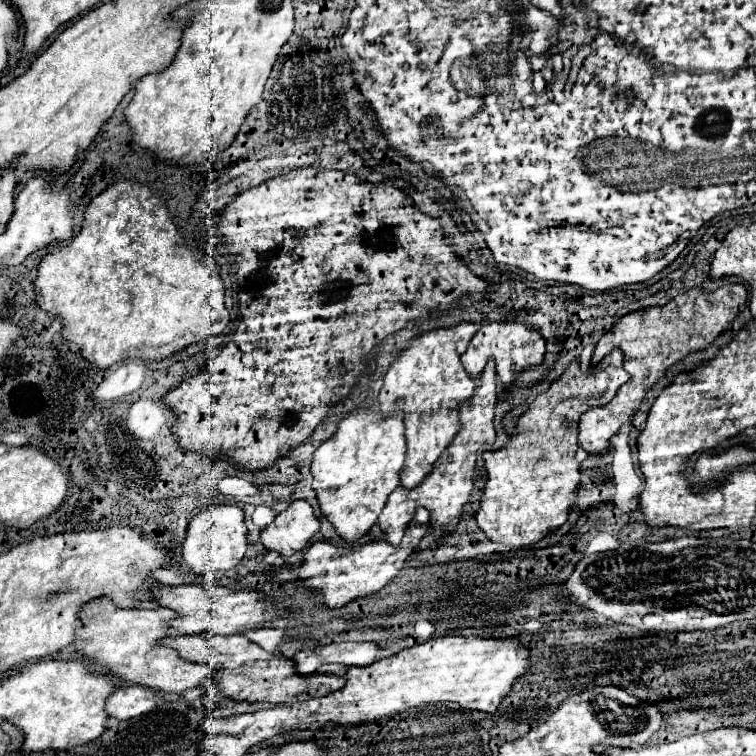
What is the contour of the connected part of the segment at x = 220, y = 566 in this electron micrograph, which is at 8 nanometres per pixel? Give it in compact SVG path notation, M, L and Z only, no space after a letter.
M215 505L209 511L199 513L187 527L183 543L183 561L195 575L215 579L219 573L233 569L245 555L247 527L243 523L243 509L237 505Z

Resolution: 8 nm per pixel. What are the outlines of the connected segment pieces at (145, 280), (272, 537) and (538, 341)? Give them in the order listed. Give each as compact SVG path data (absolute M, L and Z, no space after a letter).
M117 181L117 183L109 185L101 195L97 195L89 203L89 207L85 211L85 221L83 221L81 233L73 241L69 241L65 247L61 247L57 253L51 253L51 255L43 257L43 261L39 263L39 269L37 269L37 277L35 277L35 303L43 311L47 311L51 317L61 319L61 325L63 325L61 337L67 343L75 345L77 353L91 367L97 367L97 369L107 369L113 363L121 363L125 359L161 361L161 359L171 357L173 353L177 353L177 351L181 351L181 349L185 349L185 347L189 347L193 343L205 341L205 339L209 339L213 335L221 335L223 329L229 323L229 313L227 313L227 309L223 305L223 283L221 283L217 267L211 267L205 261L197 261L191 255L191 251L185 247L185 243L181 239L181 233L177 231L177 227L173 225L173 221L171 221L171 217L167 213L165 201L161 197L157 197L149 187L133 183L133 181Z
M293 501L275 521L263 529L261 543L267 551L277 551L283 557L307 547L313 533L319 531L319 519L307 501Z
M505 321L505 323L487 323L483 325L471 339L469 349L463 353L461 361L467 369L467 373L471 373L473 379L479 379L479 375L483 373L487 361L495 361L497 367L497 377L503 385L503 391L511 391L517 375L529 367L541 365L545 357L545 339L537 333L531 331L525 323L517 323L517 321Z

